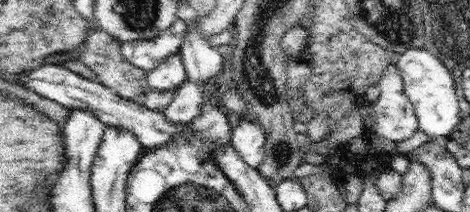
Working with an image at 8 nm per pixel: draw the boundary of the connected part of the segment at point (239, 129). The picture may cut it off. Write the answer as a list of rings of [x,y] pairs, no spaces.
[[[244,117],[239,125],[233,128],[230,143],[246,164],[257,168],[265,157],[265,142],[266,135],[260,122],[251,117]]]

